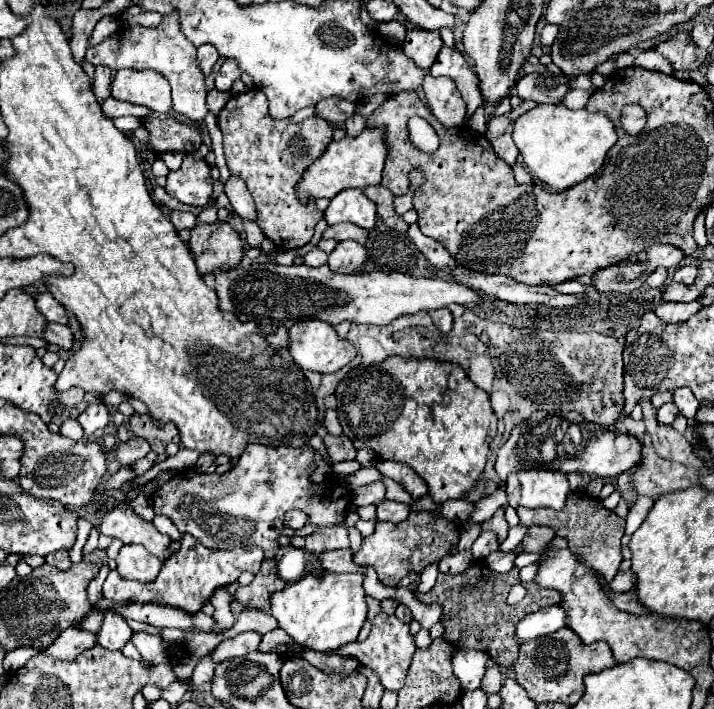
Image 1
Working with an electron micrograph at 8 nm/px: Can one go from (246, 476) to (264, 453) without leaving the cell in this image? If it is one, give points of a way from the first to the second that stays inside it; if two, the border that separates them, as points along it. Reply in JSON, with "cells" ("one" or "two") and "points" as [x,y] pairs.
{"cells":"one","points":[[247,477]]}

